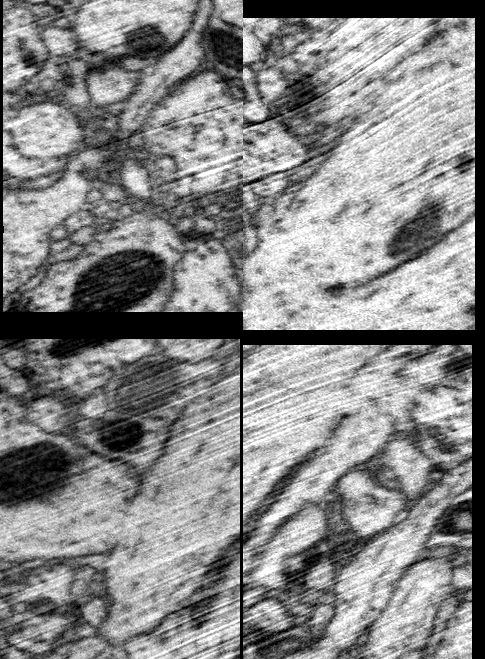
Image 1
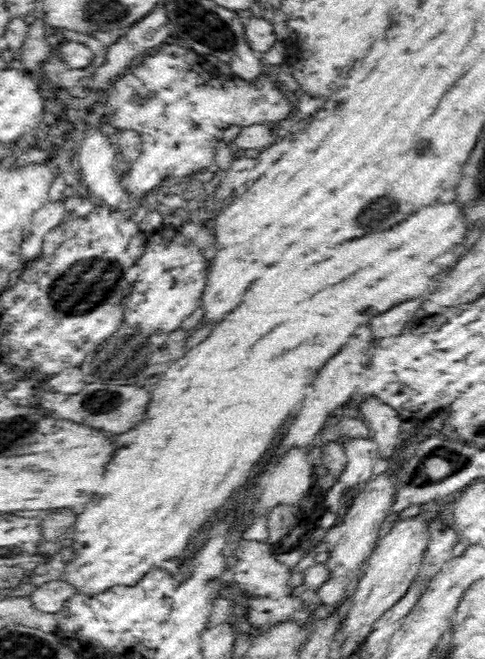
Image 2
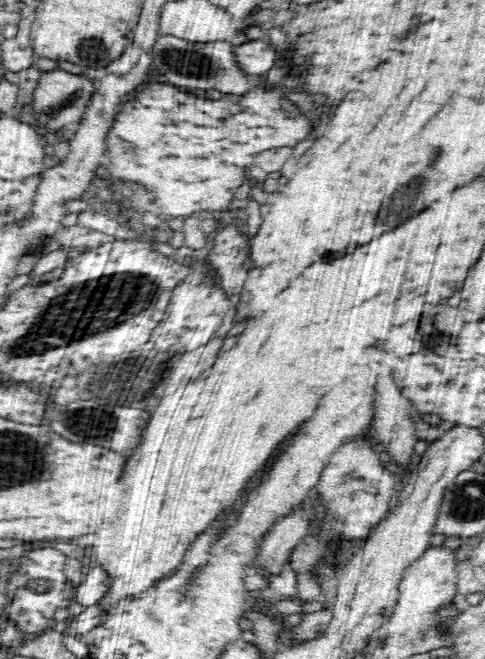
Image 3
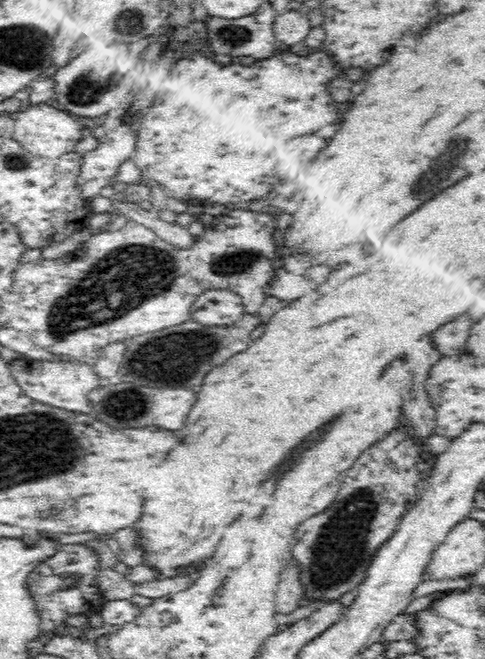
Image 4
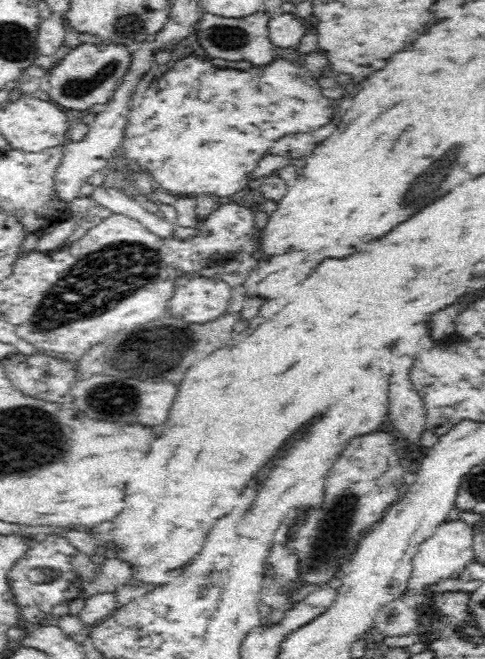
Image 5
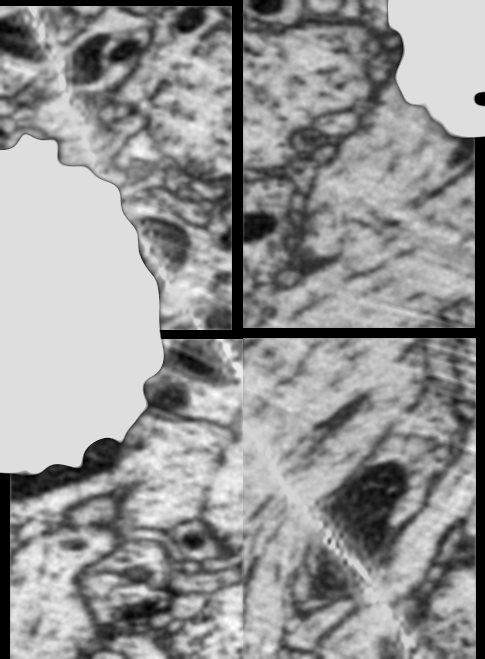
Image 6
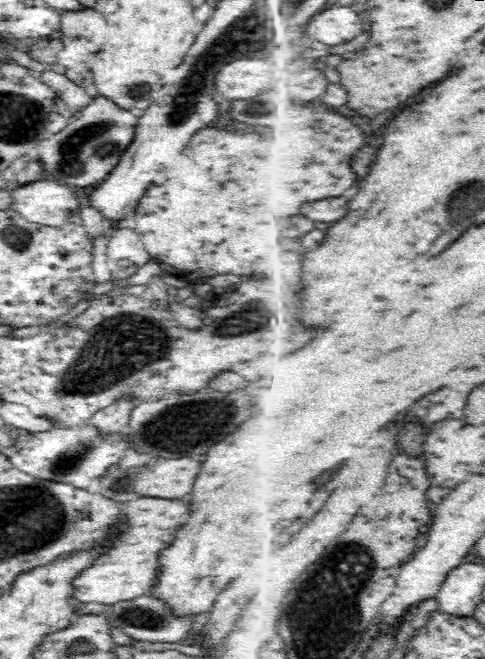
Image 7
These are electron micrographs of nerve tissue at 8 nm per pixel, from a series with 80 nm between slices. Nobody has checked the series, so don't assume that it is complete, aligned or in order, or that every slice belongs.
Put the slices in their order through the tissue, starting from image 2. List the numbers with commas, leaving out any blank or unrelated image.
2, 1, 3, 5, 4, 6, 7

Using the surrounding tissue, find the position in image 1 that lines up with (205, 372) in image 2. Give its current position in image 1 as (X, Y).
(215, 409)

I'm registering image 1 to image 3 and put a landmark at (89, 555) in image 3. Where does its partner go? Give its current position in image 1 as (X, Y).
(110, 580)

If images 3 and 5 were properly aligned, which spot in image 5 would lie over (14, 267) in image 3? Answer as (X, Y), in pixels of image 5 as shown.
(20, 233)

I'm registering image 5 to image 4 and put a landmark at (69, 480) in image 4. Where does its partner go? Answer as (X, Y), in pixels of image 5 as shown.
(63, 476)

